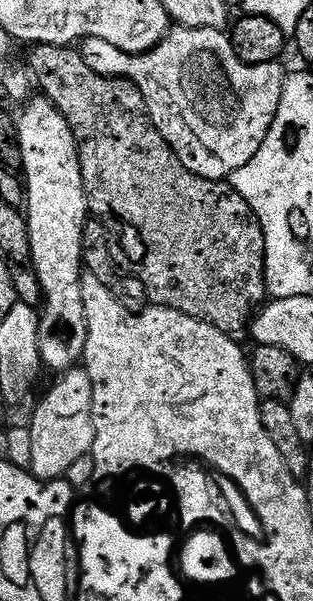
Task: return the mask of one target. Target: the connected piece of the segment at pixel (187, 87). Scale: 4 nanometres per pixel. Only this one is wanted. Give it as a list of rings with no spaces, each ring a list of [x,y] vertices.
[[[173,24],[164,38],[145,53],[127,53],[114,47],[114,43],[106,43],[106,39],[97,37],[84,38],[79,42],[78,51],[82,59],[86,59],[86,67],[90,67],[90,71],[98,71],[98,75],[107,77],[125,77],[144,92],[145,98],[152,99],[159,93],[165,93],[170,100],[177,101],[184,108],[185,119],[192,121],[192,133],[196,137],[169,136],[168,145],[180,156],[180,162],[188,170],[215,181],[231,178],[232,172],[242,167],[242,163],[246,163],[254,151],[258,151],[262,139],[266,139],[274,111],[278,111],[278,99],[282,95],[286,76],[286,69],[280,66],[279,60],[251,65],[238,59],[231,36],[224,29],[210,27]]]

